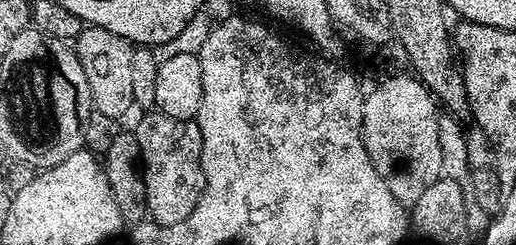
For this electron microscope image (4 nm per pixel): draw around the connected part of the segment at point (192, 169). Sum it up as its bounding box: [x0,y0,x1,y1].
[135,109,205,227]

